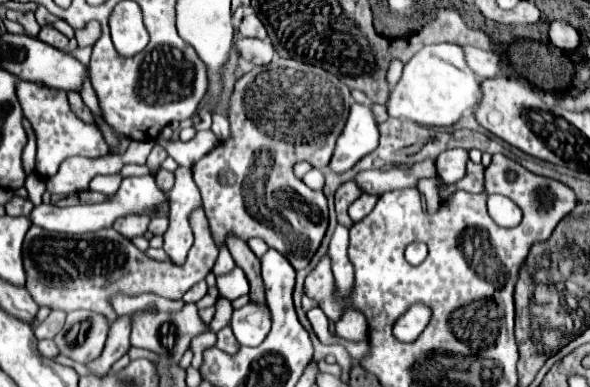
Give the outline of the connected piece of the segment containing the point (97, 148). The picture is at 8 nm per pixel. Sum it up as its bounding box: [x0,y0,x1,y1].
[16,81,108,179]

